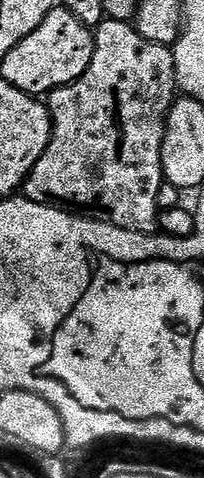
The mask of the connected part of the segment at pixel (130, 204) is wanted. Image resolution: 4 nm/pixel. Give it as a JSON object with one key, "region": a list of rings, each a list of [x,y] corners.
{"region":[[[104,18],[98,27],[94,28],[95,48],[93,61],[89,61],[89,69],[77,81],[59,87],[49,96],[49,110],[51,112],[51,140],[41,153],[37,165],[27,176],[26,183],[21,191],[26,198],[34,203],[44,203],[50,207],[59,207],[63,211],[73,211],[87,216],[88,219],[99,219],[103,223],[112,223],[126,231],[136,231],[142,235],[153,235],[159,231],[159,212],[161,210],[157,201],[157,193],[165,182],[163,178],[163,135],[167,131],[167,114],[171,112],[171,105],[177,98],[177,80],[175,77],[175,52],[165,45],[157,45],[157,41],[145,41],[141,33],[131,23],[113,21]]]}

